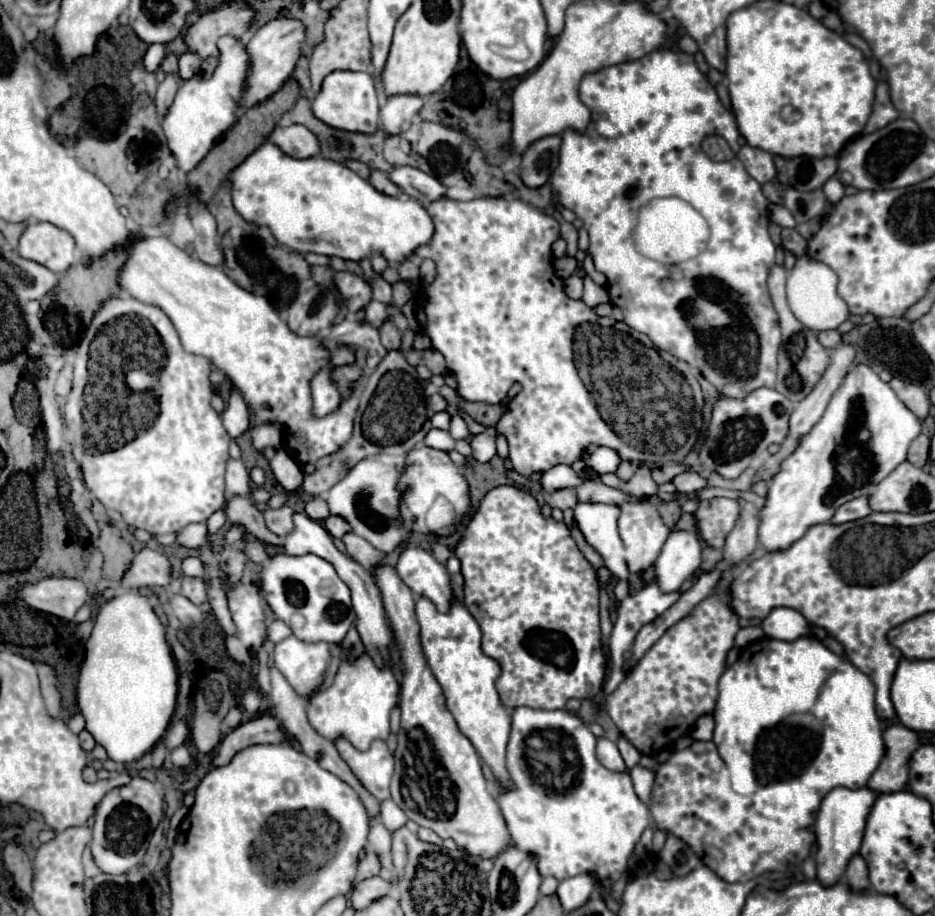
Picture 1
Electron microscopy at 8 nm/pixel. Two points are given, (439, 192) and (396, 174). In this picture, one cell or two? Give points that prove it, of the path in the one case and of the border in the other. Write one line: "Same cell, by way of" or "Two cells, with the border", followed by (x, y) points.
Same cell, by way of (411, 171)

